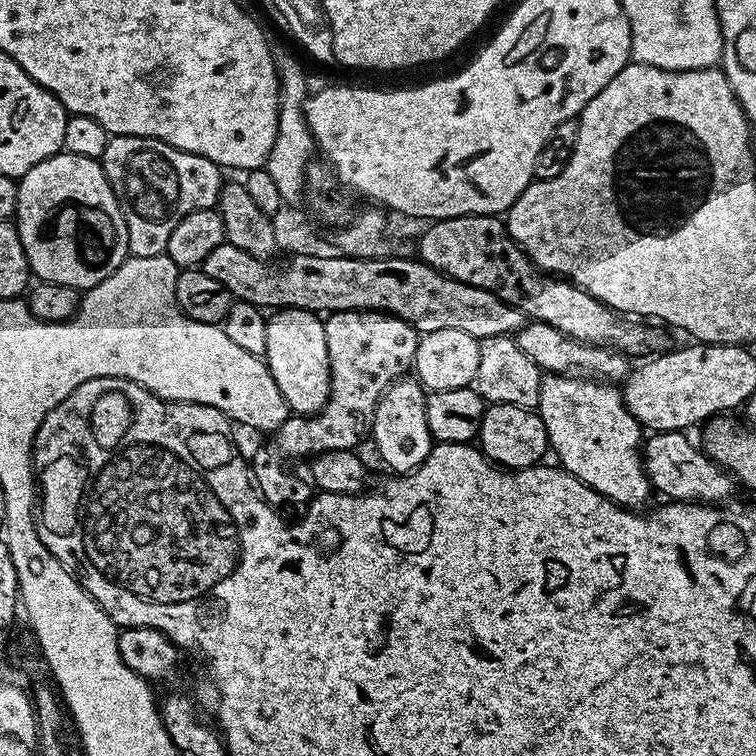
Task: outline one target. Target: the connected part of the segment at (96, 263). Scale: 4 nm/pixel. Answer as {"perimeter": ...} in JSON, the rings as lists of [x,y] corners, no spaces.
{"perimeter":[[[62,150],[58,155],[46,158],[46,162],[38,162],[34,170],[19,177],[14,223],[22,250],[26,250],[31,275],[37,281],[87,290],[110,278],[110,274],[114,274],[114,270],[118,270],[118,266],[122,266],[130,255],[124,215],[100,160],[82,158]]]}

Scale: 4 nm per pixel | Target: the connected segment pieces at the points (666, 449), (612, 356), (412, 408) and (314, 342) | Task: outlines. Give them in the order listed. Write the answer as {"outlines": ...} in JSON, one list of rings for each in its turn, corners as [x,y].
{"outlines":[[[[687,431],[682,432],[657,432],[651,433],[645,439],[642,446],[642,459],[644,462],[644,468],[647,470],[647,476],[649,484],[659,494],[662,493],[667,499],[674,502],[683,502],[686,504],[714,504],[717,506],[723,505],[724,500],[732,492],[732,484],[734,480],[729,473],[715,464],[714,461],[704,453],[703,447],[694,445],[688,441],[689,433]]],[[[540,320],[525,323],[524,327],[515,333],[514,339],[518,350],[522,350],[526,358],[533,360],[548,374],[587,374],[604,382],[620,382],[630,371],[630,360],[624,353],[615,352],[612,348],[584,344],[580,340],[562,334],[562,330],[554,326],[543,324]]],[[[401,378],[384,391],[378,402],[371,439],[376,440],[376,448],[380,451],[381,458],[393,468],[393,473],[411,472],[430,454],[434,441],[426,422],[427,401],[426,389],[419,380]]],[[[281,308],[268,316],[263,359],[282,390],[289,409],[298,416],[313,416],[326,406],[330,394],[330,358],[326,350],[324,320],[301,308]]]]}

